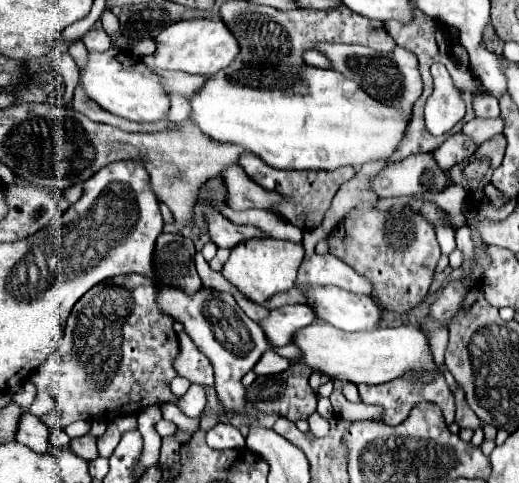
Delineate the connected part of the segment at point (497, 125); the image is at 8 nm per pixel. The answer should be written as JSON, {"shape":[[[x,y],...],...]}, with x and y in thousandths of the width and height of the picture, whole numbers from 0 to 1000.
{"shape":[[[911,246],[892,259],[896,280],[904,280],[915,296],[931,296],[946,288],[950,280],[961,280],[969,271],[969,246]]]}

